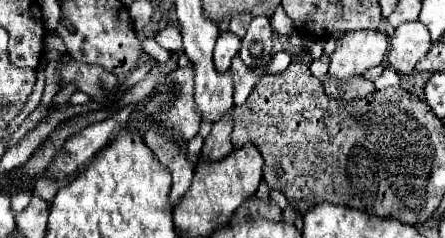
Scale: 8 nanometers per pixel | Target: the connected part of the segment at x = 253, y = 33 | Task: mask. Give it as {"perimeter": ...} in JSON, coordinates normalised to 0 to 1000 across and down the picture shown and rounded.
{"perimeter":[[[573,71],[560,105],[555,147],[542,172],[537,239],[555,282],[573,282],[591,265],[591,248],[609,223],[609,164],[613,164],[613,122],[604,105],[600,71]]]}

